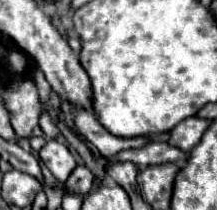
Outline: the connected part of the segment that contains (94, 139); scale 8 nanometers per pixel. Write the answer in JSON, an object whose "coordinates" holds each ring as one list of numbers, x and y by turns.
{"coordinates":[[75,107,75,127,79,129,79,133,105,157,115,157,115,153,123,151,123,149,135,149,135,147,143,147,147,143,147,137,131,137,131,139,123,139,123,137,115,137,111,135,93,115,93,111,83,109,83,107]]}

